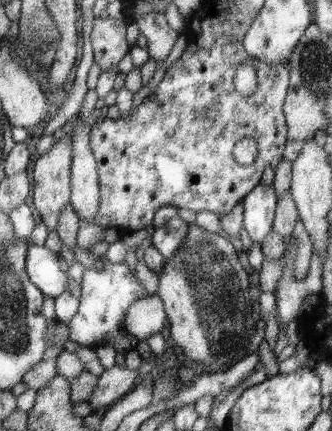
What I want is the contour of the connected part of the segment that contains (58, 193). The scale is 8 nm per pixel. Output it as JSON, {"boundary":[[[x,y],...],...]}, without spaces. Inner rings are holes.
{"boundary":[[[66,136],[57,141],[47,154],[40,156],[33,166],[33,202],[48,230],[56,230],[61,214],[70,204],[72,194],[72,161],[74,139]]]}

